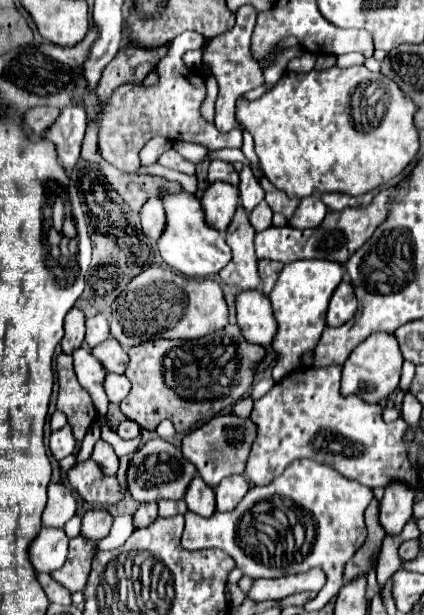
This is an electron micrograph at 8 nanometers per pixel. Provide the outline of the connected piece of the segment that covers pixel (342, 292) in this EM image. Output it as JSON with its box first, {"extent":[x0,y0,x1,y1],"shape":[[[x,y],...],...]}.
{"extent":[326,282,358,326],"shape":[[[342,282],[330,298],[326,324],[328,326],[342,326],[344,322],[348,322],[356,314],[356,308],[358,308],[358,302],[356,302],[352,286],[348,282]]]}

